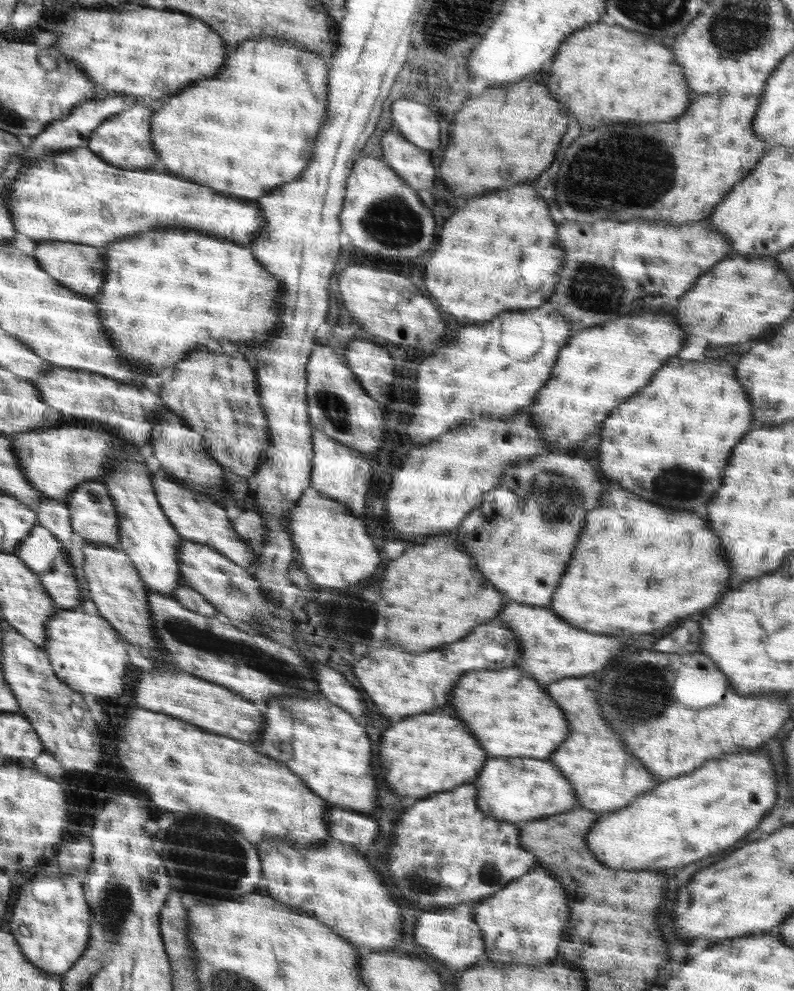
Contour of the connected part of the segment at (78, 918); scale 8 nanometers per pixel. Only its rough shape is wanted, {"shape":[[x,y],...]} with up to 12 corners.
{"shape":[[74,875],[34,878],[10,931],[48,975],[73,969],[91,911]]}

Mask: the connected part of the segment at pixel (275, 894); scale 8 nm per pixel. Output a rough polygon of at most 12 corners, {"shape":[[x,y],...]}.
{"shape":[[260,842],[272,899],[370,950],[400,899],[353,845]]}

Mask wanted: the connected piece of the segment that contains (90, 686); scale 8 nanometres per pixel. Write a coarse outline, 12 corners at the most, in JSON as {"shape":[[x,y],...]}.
{"shape":[[95,608],[58,609],[45,653],[93,699],[120,696],[128,655]]}

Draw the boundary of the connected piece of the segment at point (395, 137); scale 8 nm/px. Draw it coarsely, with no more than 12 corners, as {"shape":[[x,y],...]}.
{"shape":[[391,128],[383,160],[415,189],[432,188],[424,149]]}

